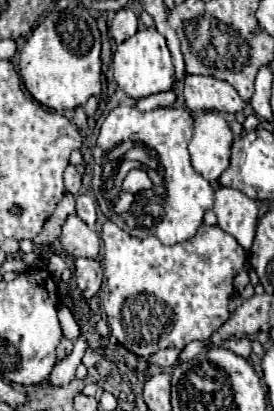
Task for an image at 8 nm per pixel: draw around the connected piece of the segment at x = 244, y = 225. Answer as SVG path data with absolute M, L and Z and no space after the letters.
M220 187L216 191L214 213L218 217L218 225L236 237L236 241L250 251L256 223L258 223L258 205L254 199L246 197L242 191Z

